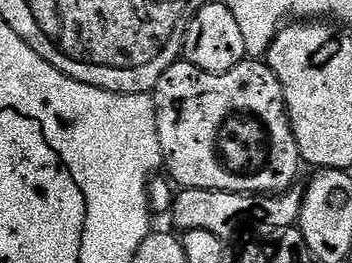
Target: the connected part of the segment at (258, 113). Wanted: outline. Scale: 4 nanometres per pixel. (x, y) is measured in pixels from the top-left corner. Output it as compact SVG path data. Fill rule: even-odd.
M178 60L171 64L171 68L167 68L167 72L163 72L163 76L159 76L157 86L151 92L151 97L157 109L157 131L159 132L163 166L164 169L169 169L168 177L178 187L186 190L222 190L232 194L279 194L283 190L290 189L296 183L293 181L296 180L297 173L303 170L299 144L295 140L293 129L289 123L289 109L285 106L281 81L264 61L246 60L235 64L235 68L231 68L227 72L212 74L195 68L190 62Z

